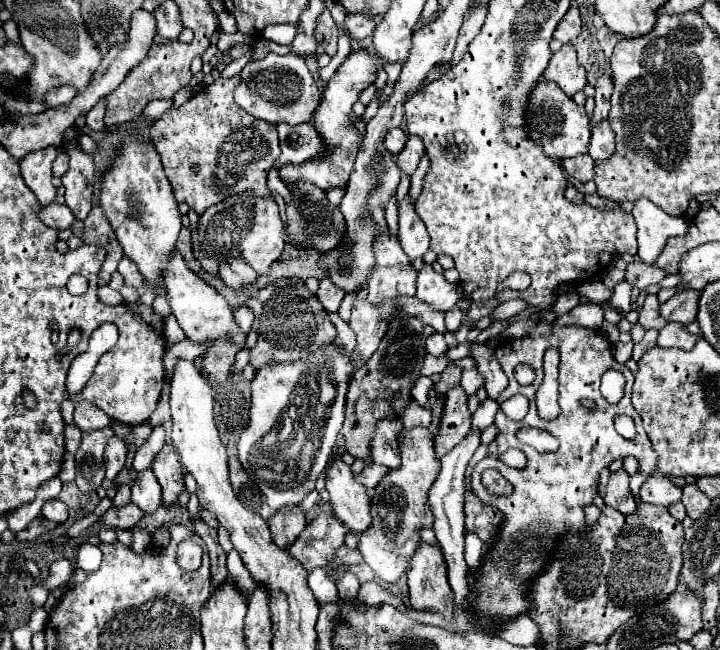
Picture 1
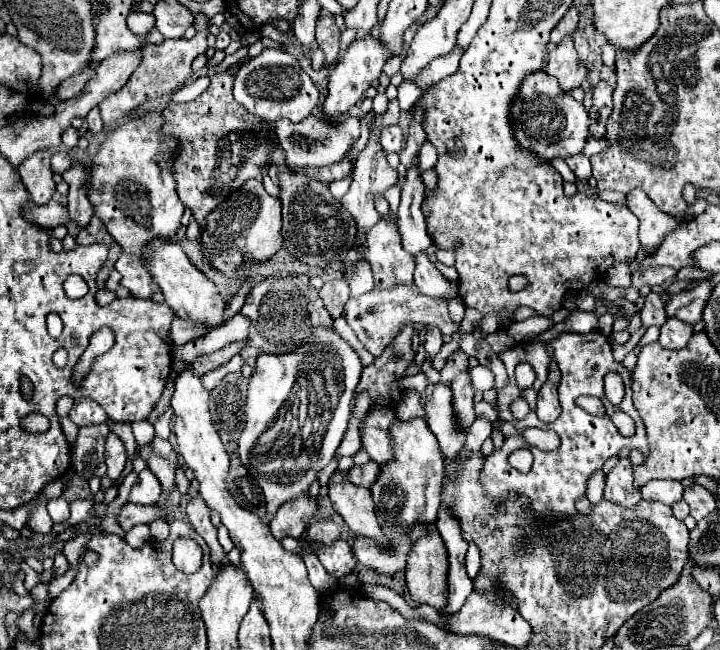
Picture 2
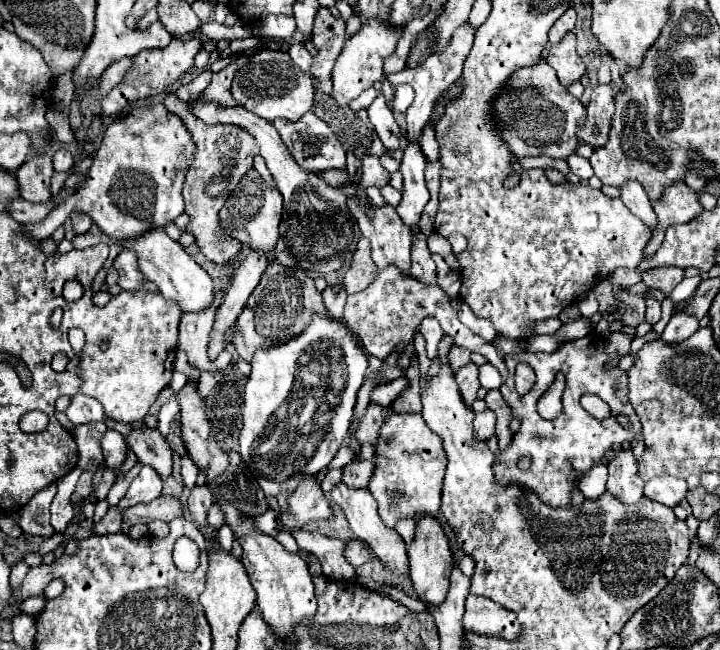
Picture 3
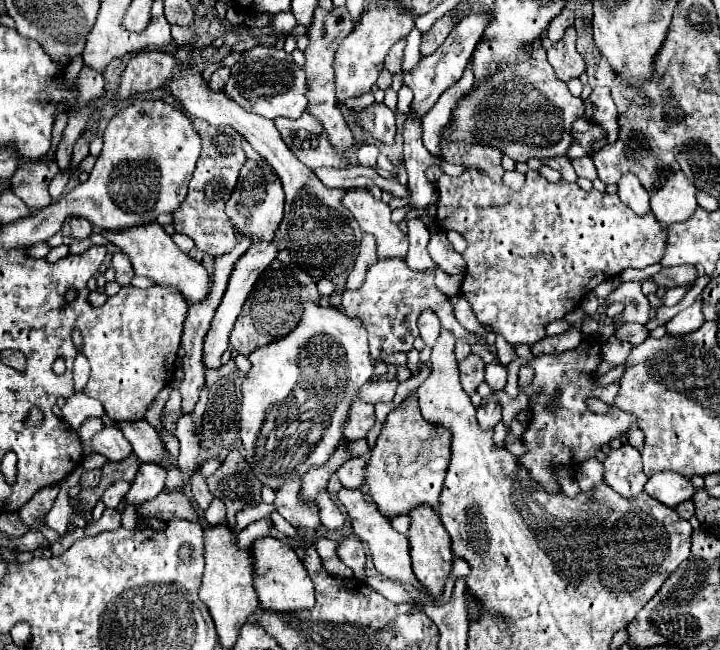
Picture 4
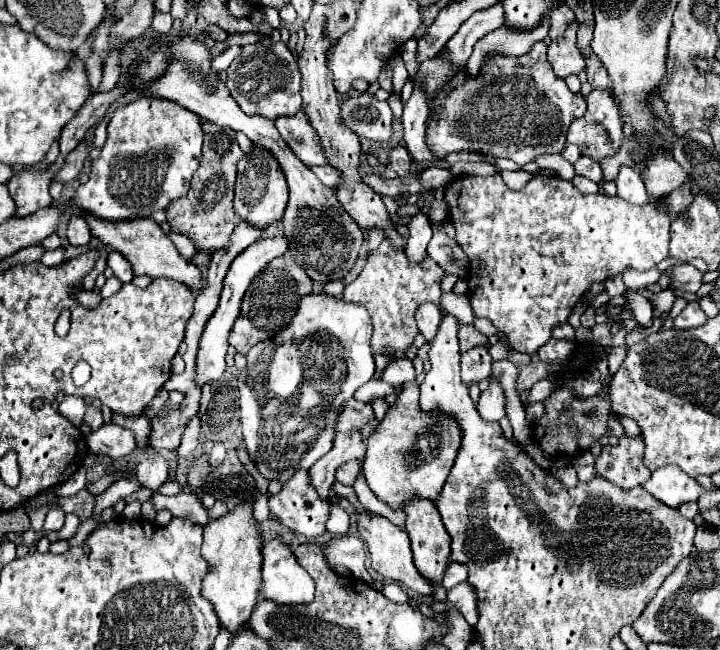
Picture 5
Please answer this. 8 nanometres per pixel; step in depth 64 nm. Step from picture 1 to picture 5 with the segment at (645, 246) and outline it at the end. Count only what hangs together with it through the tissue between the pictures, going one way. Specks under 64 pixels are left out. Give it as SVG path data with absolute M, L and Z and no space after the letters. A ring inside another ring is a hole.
M622 168L618 178L616 178L616 186L618 186L618 196L630 204L636 204L636 206L644 206L650 202L648 198L648 192L646 192L646 186L642 182L642 176L632 170L632 168Z

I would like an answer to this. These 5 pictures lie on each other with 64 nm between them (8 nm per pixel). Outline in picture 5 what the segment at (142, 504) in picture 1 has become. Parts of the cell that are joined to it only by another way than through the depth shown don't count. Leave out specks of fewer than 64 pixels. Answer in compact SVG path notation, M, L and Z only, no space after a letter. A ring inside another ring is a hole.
M148 456L136 466L136 480L142 488L156 492L168 480L168 464L162 456Z

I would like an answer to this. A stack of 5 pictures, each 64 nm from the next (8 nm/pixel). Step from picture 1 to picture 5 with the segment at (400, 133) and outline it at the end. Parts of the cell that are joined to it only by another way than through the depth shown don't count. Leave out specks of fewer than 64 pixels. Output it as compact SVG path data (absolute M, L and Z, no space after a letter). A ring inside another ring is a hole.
M372 94L350 98L342 104L344 124L358 136L374 142L390 142L392 136L392 110L386 102L378 102Z

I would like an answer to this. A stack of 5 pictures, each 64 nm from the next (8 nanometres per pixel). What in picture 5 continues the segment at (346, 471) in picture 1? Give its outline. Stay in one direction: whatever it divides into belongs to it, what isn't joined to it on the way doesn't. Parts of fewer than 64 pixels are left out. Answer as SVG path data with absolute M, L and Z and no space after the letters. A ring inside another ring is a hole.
M358 514L358 534L360 538L366 542L368 552L370 552L370 560L372 560L372 568L382 574L386 580L404 584L406 588L418 592L418 594L432 594L432 584L424 578L420 578L420 574L416 574L414 562L412 562L412 550L410 550L410 538L404 530L396 528L390 520L386 520L384 516L378 514Z

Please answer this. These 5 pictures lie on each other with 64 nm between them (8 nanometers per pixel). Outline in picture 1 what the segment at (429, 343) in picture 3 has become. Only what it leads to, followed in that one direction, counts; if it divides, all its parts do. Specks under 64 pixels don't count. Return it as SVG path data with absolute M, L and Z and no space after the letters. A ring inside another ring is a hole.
M434 332L428 340L426 340L426 352L432 354L432 356L446 356L448 354L448 344L444 340L444 334L440 332Z

